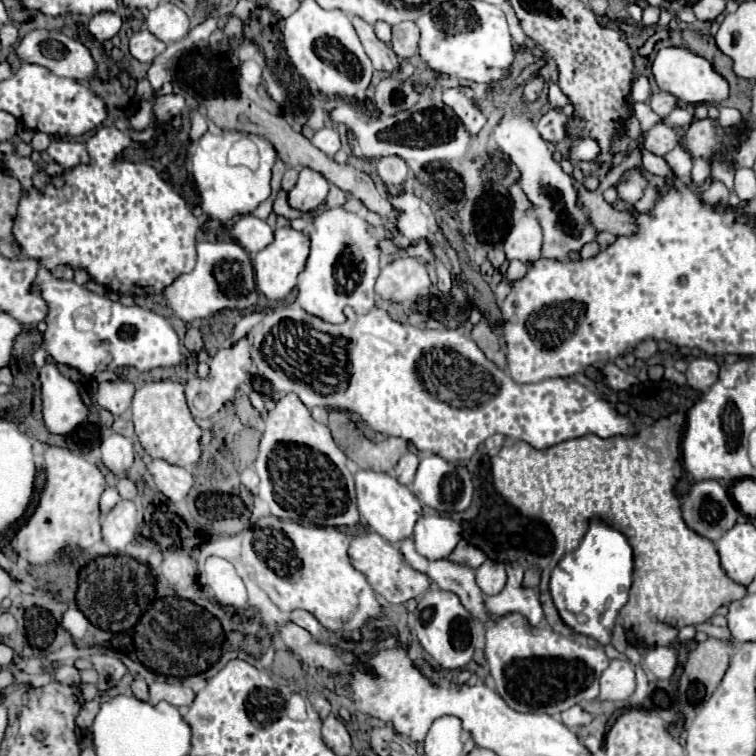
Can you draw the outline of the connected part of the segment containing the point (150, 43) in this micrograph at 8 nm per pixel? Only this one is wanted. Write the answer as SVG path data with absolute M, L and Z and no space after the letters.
M141 28L137 32L133 32L133 36L129 38L129 48L131 54L139 60L139 62L151 62L155 60L161 52L165 52L165 44L157 38L153 38L153 34L149 34L149 30Z

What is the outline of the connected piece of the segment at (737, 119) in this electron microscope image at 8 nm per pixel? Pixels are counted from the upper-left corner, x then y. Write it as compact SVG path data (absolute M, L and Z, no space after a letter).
M722 107L718 119L723 127L735 127L741 122L742 116L737 109Z

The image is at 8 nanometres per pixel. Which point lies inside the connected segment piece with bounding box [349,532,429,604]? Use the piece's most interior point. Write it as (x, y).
(391, 577)

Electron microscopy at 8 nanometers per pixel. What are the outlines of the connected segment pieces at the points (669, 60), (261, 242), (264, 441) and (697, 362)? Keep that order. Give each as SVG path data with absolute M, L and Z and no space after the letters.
M685 48L659 50L653 60L653 74L655 74L657 86L661 90L675 94L685 104L703 104L703 102L719 104L729 94L729 84L713 70L713 66L709 66L709 62L705 58L695 56Z
M253 214L243 216L233 228L231 228L233 238L253 256L259 250L263 250L265 246L269 246L273 242L273 228L265 222L255 218Z
M295 394L283 396L267 414L255 468L261 478L259 498L269 504L273 516L333 528L359 522L355 478L347 468L347 456L333 442L329 428L315 422Z
M695 358L685 372L687 384L699 392L707 392L719 380L719 364L713 358Z

